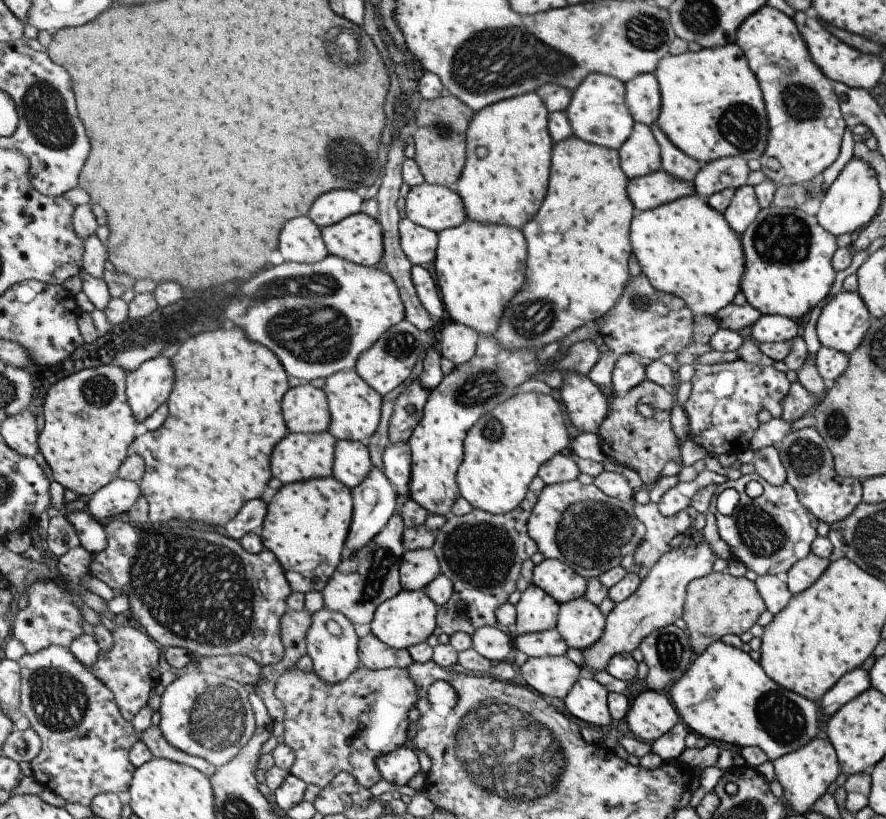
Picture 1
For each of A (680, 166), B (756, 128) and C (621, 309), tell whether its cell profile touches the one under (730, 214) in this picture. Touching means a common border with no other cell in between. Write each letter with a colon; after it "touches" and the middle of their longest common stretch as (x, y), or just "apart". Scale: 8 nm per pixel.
A: apart
B: apart
C: apart

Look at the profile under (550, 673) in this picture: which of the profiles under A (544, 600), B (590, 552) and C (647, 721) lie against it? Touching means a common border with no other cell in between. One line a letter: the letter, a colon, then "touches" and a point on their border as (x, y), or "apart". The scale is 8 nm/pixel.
A: apart
B: apart
C: apart

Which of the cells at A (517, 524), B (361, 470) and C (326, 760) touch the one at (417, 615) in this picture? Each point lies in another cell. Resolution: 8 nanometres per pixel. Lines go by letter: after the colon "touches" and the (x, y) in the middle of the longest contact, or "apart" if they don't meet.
A: touches (437, 616)
B: apart
C: apart

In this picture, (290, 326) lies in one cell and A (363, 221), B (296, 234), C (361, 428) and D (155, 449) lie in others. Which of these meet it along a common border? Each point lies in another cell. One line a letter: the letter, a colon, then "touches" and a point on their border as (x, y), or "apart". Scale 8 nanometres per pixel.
A: touches (350, 260)
B: touches (306, 262)
C: touches (339, 371)
D: touches (260, 344)

